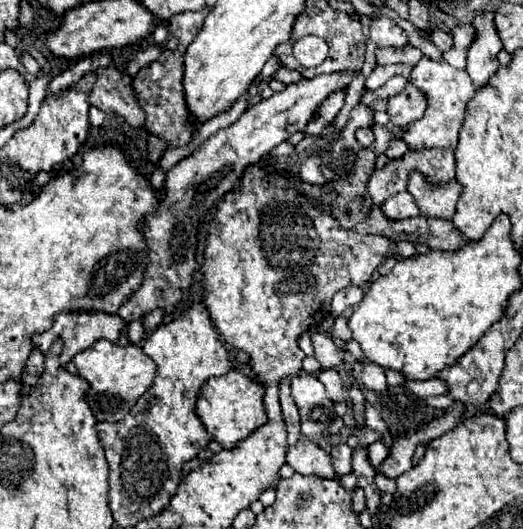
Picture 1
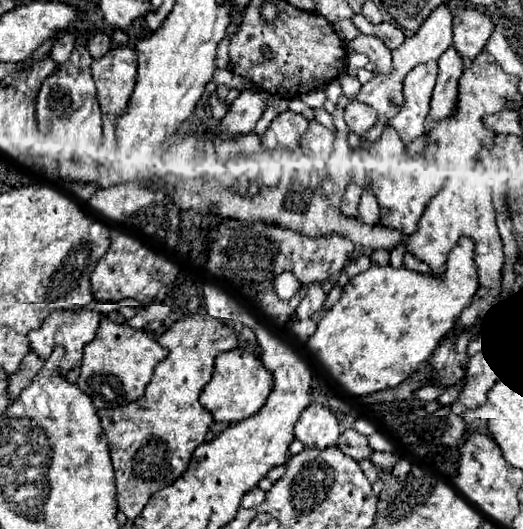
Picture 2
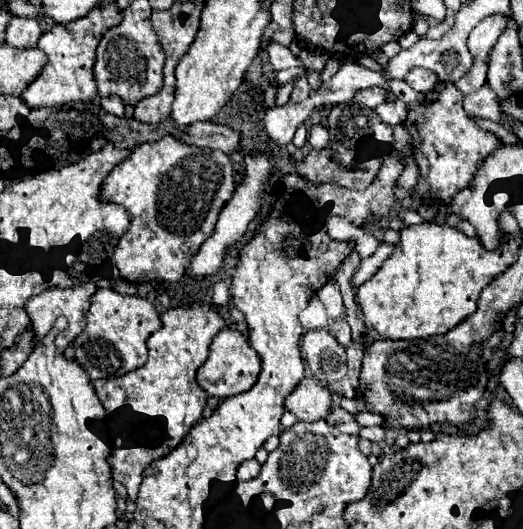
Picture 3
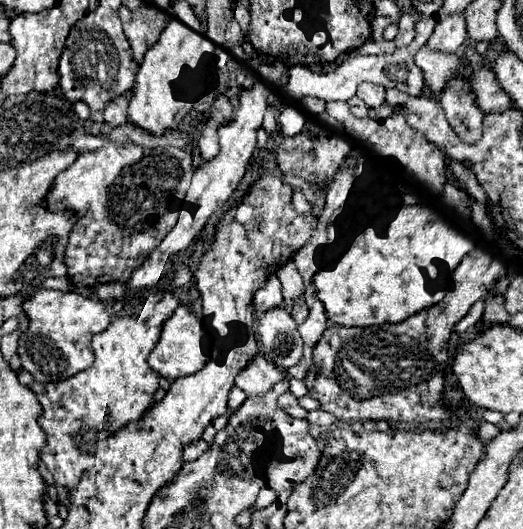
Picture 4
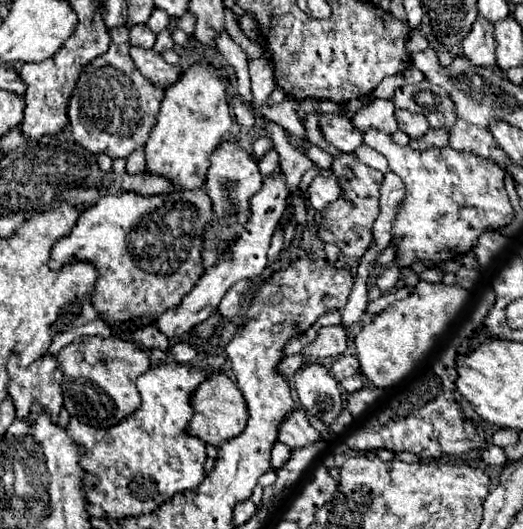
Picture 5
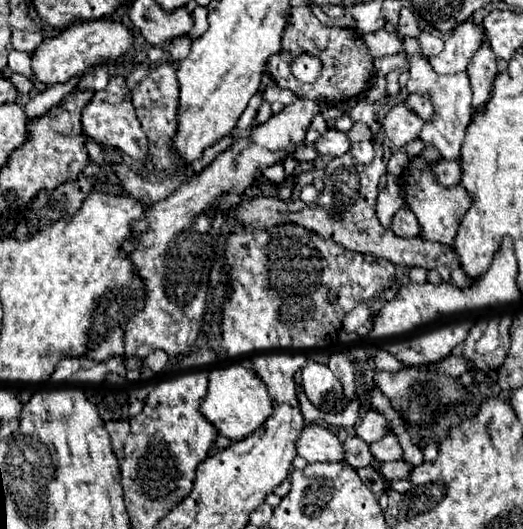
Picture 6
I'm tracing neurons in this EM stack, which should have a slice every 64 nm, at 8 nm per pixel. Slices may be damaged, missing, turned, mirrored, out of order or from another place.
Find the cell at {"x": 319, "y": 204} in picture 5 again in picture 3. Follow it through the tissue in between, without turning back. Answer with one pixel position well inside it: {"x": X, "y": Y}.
{"x": 319, "y": 137}

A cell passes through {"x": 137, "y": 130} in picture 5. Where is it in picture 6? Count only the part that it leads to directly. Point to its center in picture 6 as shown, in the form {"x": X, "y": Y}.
{"x": 115, "y": 125}

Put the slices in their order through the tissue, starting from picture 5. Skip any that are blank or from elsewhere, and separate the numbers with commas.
5, 4, 3, 2, 6, 1

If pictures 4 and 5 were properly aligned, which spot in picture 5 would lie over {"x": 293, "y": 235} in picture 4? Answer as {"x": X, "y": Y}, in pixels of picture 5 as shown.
{"x": 329, "y": 297}

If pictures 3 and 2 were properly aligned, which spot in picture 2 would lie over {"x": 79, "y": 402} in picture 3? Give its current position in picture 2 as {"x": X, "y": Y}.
{"x": 77, "y": 436}

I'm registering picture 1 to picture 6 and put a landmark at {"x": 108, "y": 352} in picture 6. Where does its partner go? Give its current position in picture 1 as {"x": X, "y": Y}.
{"x": 98, "y": 316}

